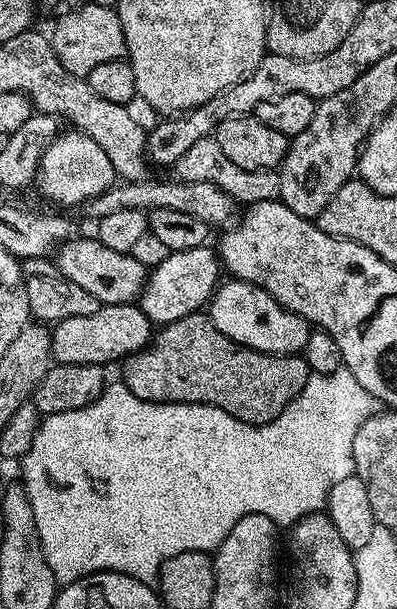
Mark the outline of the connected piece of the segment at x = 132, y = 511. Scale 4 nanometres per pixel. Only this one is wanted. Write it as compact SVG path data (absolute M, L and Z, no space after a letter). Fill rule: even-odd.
M334 370L331 374L310 373L307 384L283 408L283 412L275 420L271 420L262 426L252 426L246 422L240 422L235 416L223 412L223 408L205 406L201 402L148 402L139 400L135 392L125 387L124 381L110 381L105 391L91 404L87 404L78 410L71 412L59 412L47 414L42 417L41 426L37 429L35 440L31 448L20 459L21 474L25 494L31 500L31 508L35 512L35 528L39 528L39 540L43 548L43 556L47 560L47 568L55 576L58 584L74 582L85 578L95 572L110 570L131 576L140 582L150 584L158 581L161 566L171 556L179 556L179 552L206 552L216 551L217 545L243 520L248 514L262 514L272 520L278 528L292 527L304 514L316 514L329 501L331 488L339 484L339 480L347 480L354 477L353 449L355 448L354 434L369 418L375 410L375 399L369 395L367 388L355 380L350 370Z

